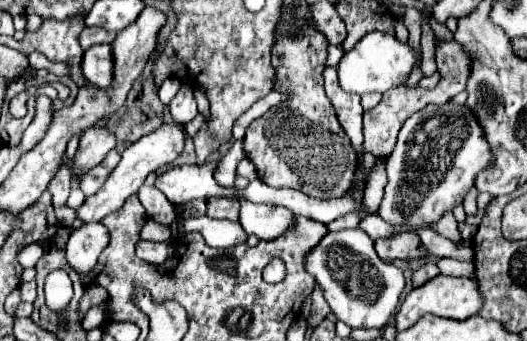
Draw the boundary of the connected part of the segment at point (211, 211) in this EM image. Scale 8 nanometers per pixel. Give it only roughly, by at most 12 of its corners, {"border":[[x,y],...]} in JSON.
{"border":[[233,198],[206,200],[206,215],[239,220],[240,204]]}

